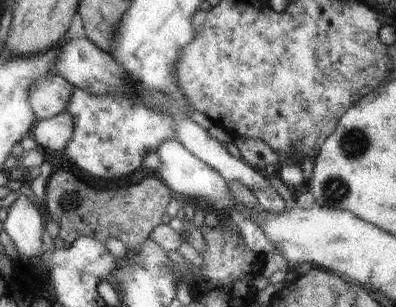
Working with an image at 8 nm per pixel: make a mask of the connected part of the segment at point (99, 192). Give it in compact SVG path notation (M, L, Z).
M55 168L45 183L42 212L45 218L59 225L58 235L65 246L81 235L90 234L102 245L107 238L117 238L126 249L135 249L149 237L151 229L162 223L161 215L166 213L172 196L172 191L155 176L127 187L94 189L74 172Z

